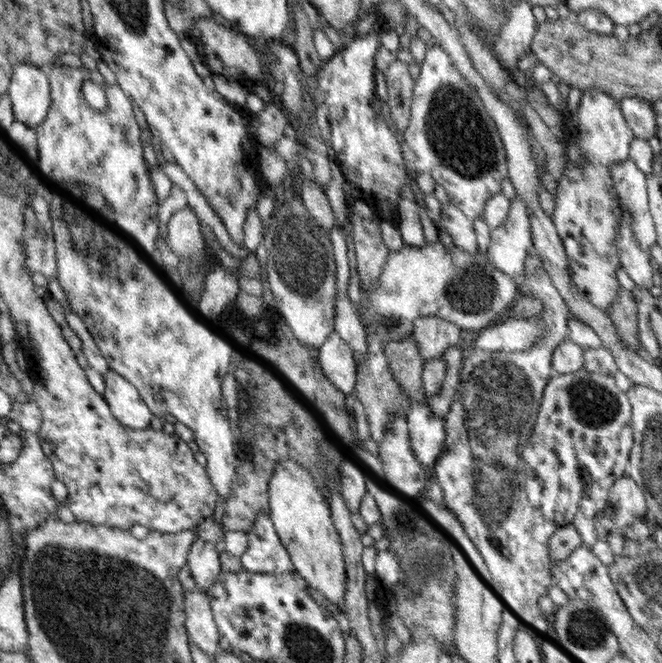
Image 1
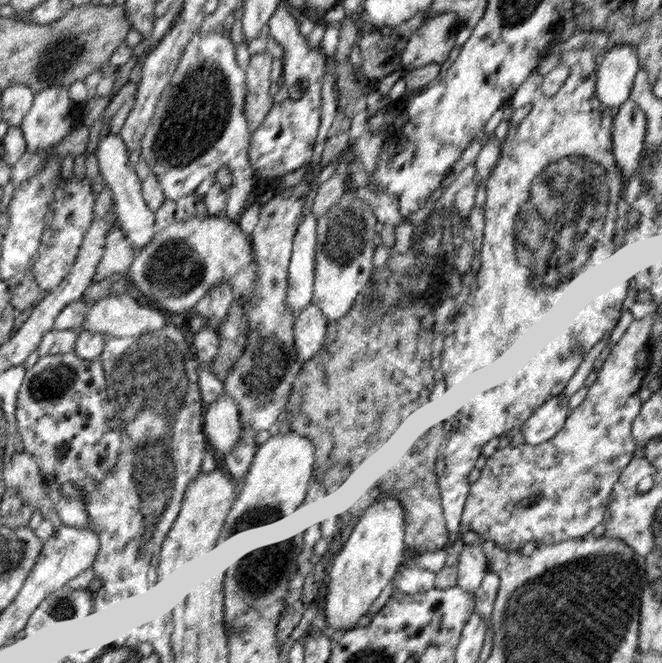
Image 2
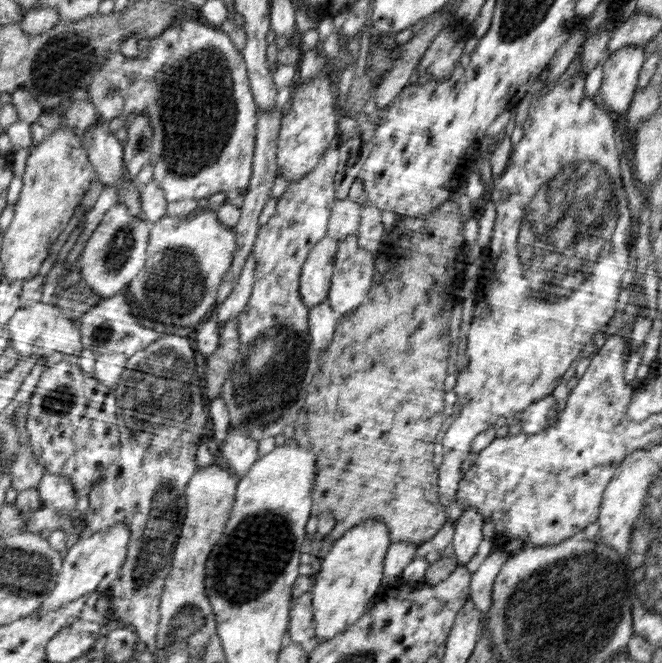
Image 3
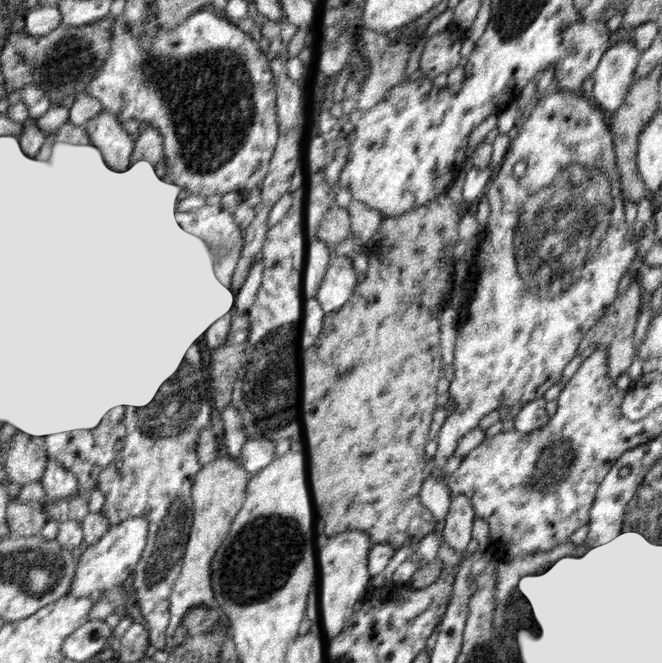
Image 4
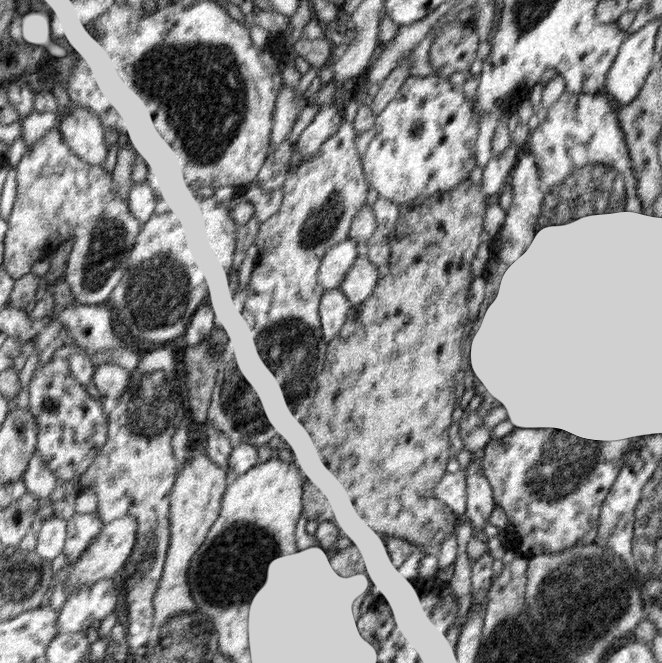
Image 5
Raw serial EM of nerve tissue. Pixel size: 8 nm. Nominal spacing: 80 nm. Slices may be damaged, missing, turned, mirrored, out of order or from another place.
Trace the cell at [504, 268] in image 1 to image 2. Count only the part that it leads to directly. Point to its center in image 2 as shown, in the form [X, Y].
[135, 217]

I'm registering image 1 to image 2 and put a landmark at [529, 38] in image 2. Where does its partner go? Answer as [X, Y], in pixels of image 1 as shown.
[121, 51]

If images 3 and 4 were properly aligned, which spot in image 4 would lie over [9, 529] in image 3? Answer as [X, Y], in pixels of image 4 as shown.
[16, 529]

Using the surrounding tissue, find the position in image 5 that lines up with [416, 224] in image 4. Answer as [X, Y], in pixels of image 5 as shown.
[439, 217]

